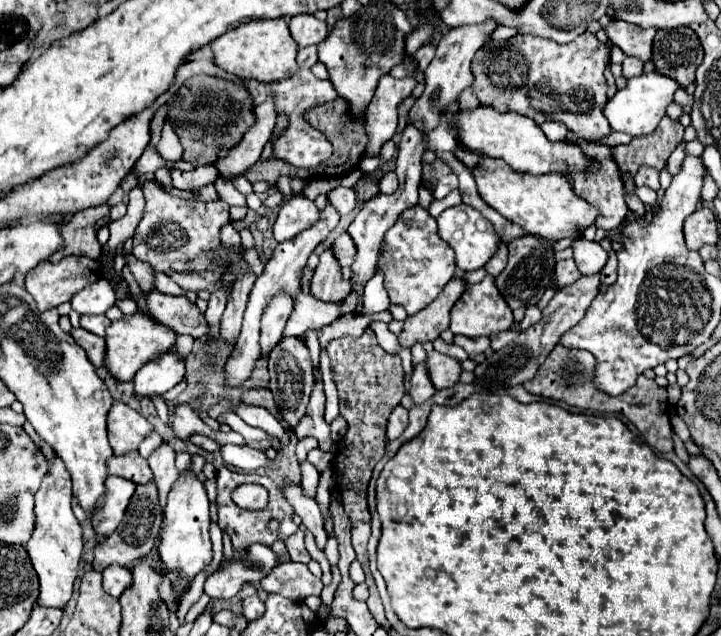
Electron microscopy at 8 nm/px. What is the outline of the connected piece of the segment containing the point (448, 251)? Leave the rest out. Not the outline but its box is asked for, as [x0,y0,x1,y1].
[379,205,457,315]

